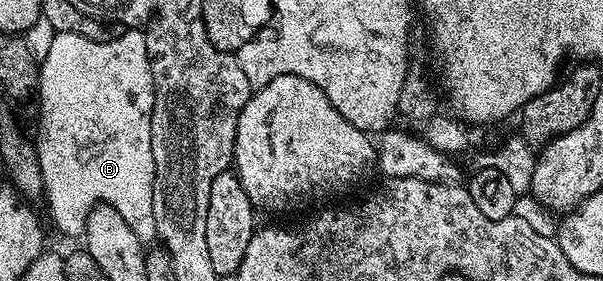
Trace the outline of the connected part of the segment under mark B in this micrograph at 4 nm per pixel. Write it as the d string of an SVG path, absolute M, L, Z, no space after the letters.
M129 27L109 41L92 41L83 35L53 33L45 58L40 58L36 99L41 100L41 138L36 138L37 158L45 184L44 200L49 200L53 221L65 237L80 238L87 215L96 205L110 205L127 219L143 243L157 241L153 184L155 159L151 155L151 111L155 103L153 76L144 32Z

